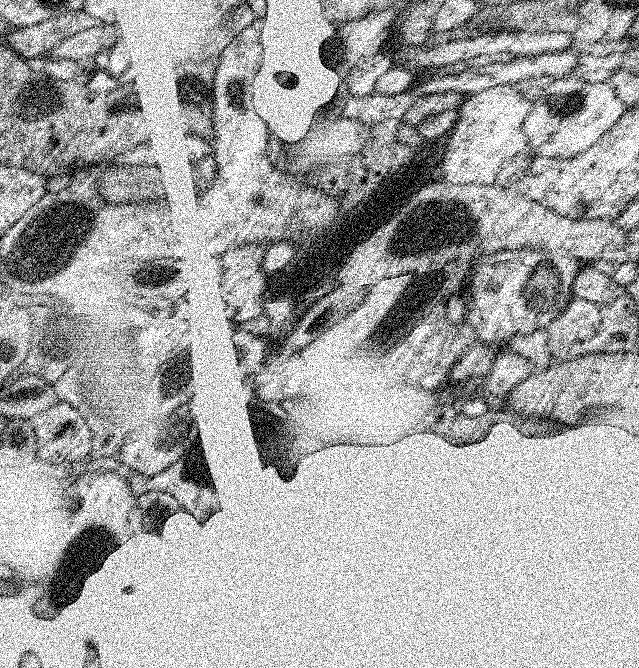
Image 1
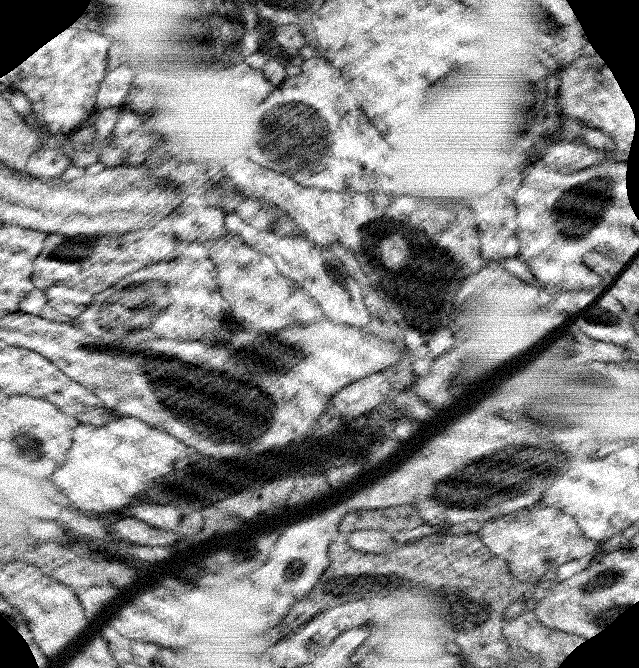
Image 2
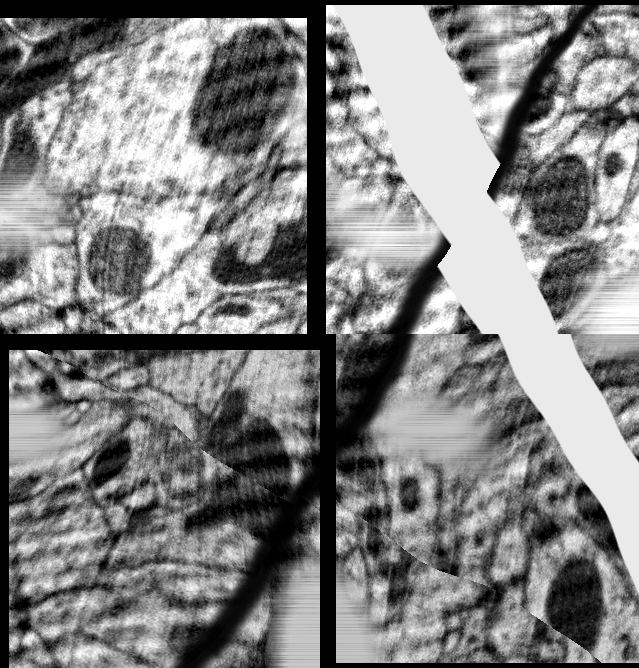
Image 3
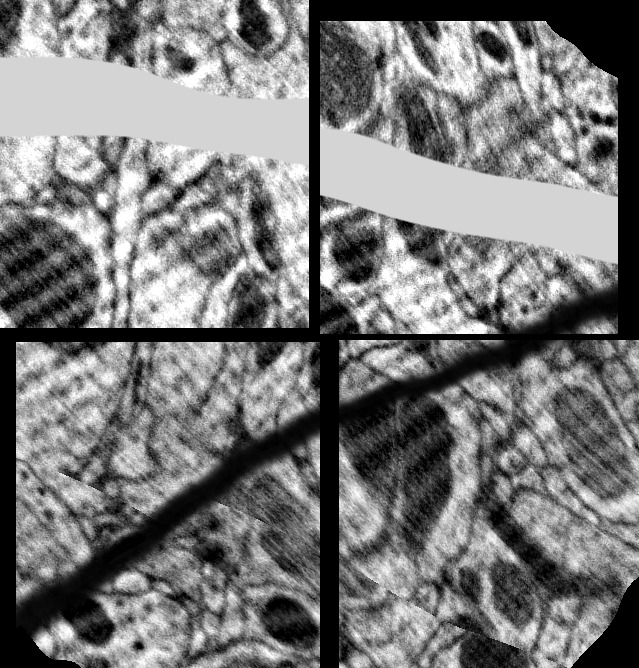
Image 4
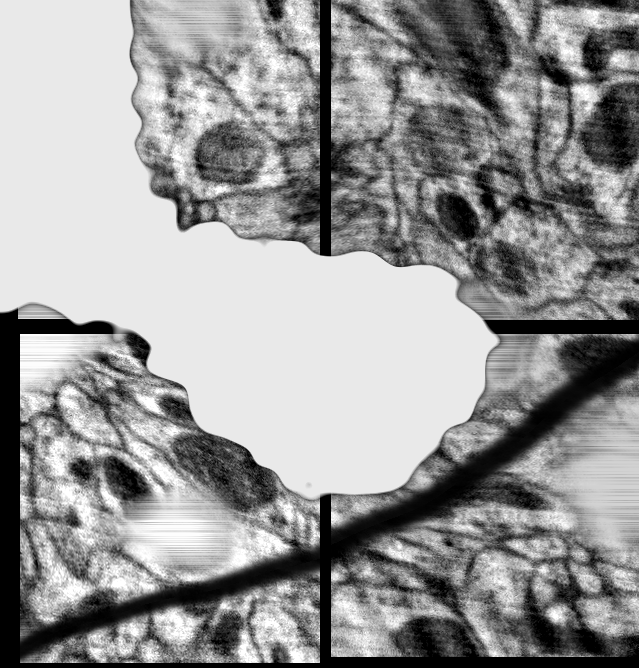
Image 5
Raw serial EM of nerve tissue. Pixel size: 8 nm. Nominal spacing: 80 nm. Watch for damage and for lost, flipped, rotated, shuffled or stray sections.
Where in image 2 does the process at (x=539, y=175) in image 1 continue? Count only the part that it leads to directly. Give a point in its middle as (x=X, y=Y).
(x=10, y=370)

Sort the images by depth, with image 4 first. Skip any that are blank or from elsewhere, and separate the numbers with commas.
4, 5, 3, 2, 1

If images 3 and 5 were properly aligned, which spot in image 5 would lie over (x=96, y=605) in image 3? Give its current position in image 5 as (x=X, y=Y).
(x=585, y=206)

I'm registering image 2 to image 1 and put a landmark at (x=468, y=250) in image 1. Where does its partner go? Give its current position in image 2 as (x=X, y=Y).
(x=183, y=359)

